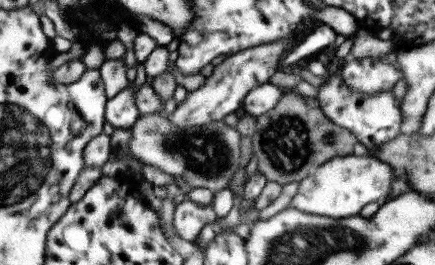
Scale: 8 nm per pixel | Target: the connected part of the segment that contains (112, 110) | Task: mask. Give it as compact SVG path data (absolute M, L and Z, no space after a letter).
M137 64L137 76L134 82L119 92L114 98L109 99L105 112L105 119L114 128L130 129L141 117L137 105L137 88L146 82L147 72L143 64Z

